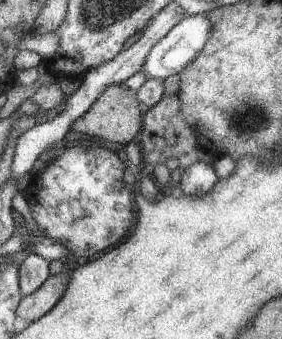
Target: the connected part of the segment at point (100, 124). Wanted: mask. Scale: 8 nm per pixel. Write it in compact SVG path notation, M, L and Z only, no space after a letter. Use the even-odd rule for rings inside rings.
M113 84L97 98L97 101L85 114L73 122L70 130L93 136L93 138L101 139L103 142L105 140L106 143L127 145L139 137L143 111L144 107L140 105L135 92L123 88L120 84Z

